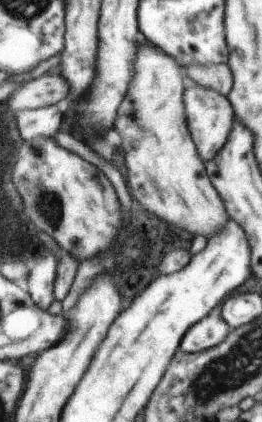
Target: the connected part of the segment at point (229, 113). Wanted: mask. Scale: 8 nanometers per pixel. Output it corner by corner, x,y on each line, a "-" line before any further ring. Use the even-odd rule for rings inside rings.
193,82
188,84
184,98
188,124
199,154
205,162
213,161
230,140
230,134
234,132
234,106
228,97

